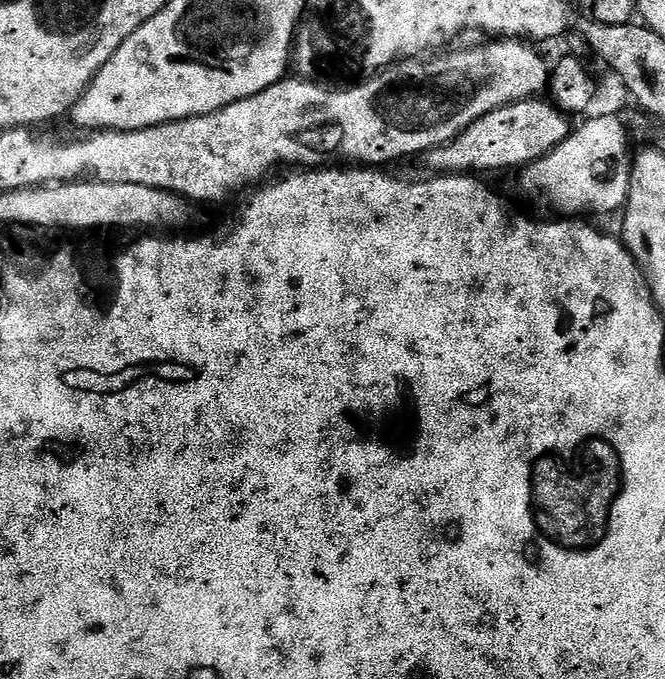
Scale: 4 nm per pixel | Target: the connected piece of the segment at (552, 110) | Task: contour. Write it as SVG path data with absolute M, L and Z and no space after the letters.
M529 98L519 100L513 104L502 106L498 110L490 110L490 114L482 114L478 122L466 126L462 134L455 136L450 142L442 146L433 148L427 153L426 160L433 173L436 174L488 174L484 172L496 172L499 168L523 169L525 164L532 164L538 158L550 154L554 146L566 142L566 138L572 132L573 121L570 122L569 113L560 111L551 99L548 98Z

